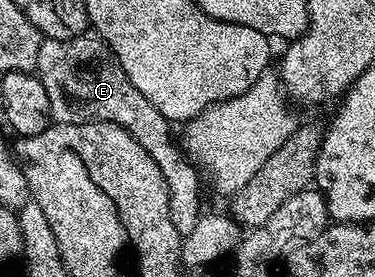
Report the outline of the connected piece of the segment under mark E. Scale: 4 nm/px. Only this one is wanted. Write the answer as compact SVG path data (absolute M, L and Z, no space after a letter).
M85 32L70 40L44 38L38 48L35 73L46 88L46 96L50 96L53 123L62 126L83 122L118 124L130 132L130 136L134 136L134 140L138 140L146 152L150 152L168 185L170 220L174 220L174 228L178 228L181 236L192 232L202 215L197 167L178 144L176 147L172 140L173 127L168 119L158 112L158 108L154 108L154 104L150 104L150 100L146 100L146 96L142 96L142 92L138 92L138 88L134 88L134 84L130 84L112 49L92 32Z

